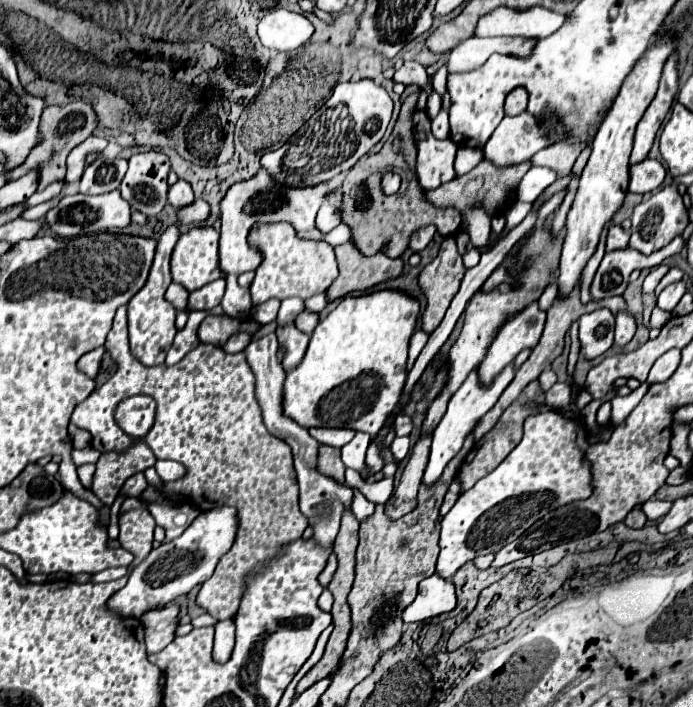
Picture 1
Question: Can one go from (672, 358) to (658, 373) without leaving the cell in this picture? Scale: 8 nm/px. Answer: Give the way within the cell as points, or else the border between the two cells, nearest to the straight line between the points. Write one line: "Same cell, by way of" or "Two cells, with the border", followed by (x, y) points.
Same cell, by way of (663, 365)

